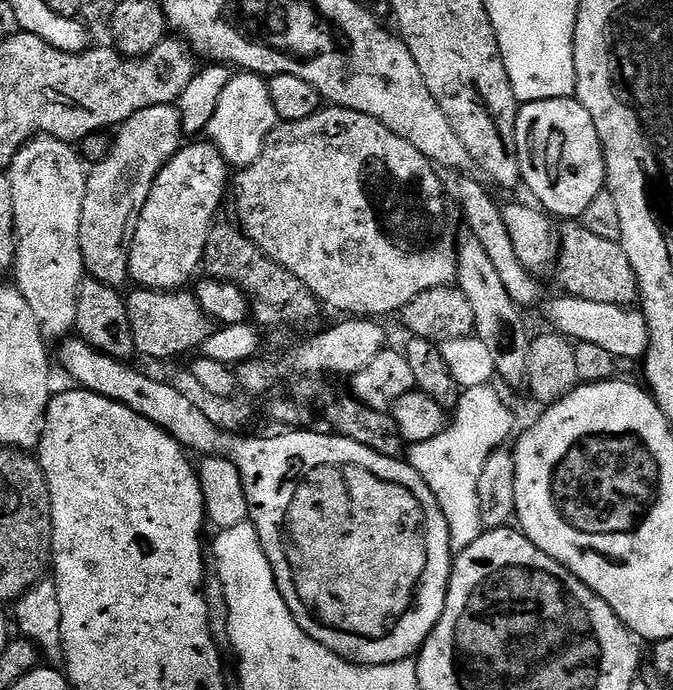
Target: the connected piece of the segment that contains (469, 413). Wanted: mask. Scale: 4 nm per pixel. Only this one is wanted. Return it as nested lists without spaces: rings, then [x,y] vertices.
[[[492,384],[463,389],[454,410],[456,417],[453,420],[451,417],[450,423],[426,445],[426,479],[446,518],[453,553],[466,550],[470,542],[478,542],[486,530],[482,526],[482,510],[478,510],[478,478],[486,467],[486,458],[490,458],[496,448],[505,447],[512,432],[512,412],[494,389]]]

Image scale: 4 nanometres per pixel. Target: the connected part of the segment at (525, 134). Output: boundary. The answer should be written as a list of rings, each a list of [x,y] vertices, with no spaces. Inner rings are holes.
[[[575,97],[521,105],[516,114],[515,146],[523,185],[553,217],[581,219],[597,194],[605,189],[607,176],[601,140],[593,118]]]

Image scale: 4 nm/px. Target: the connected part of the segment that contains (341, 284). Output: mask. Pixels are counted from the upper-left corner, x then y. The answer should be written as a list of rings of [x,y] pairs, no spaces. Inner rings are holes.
[[[324,106],[324,107],[321,107],[321,109],[320,109],[320,111],[318,111],[318,112],[316,112],[316,113],[315,113],[315,114],[313,114],[313,116],[311,116],[311,117],[310,117],[310,118],[302,118],[302,119],[301,119],[301,120],[299,120],[299,121],[298,121],[298,122],[290,122],[290,121],[289,121],[289,120],[286,120],[286,121],[283,121],[283,122],[280,122],[280,123],[277,123],[277,125],[276,125],[276,128],[275,128],[275,129],[274,129],[274,130],[273,130],[273,131],[272,131],[272,133],[270,133],[270,134],[269,134],[269,135],[268,135],[268,143],[267,143],[267,144],[265,144],[265,145],[264,145],[264,149],[263,149],[263,150],[262,150],[262,154],[261,154],[261,155],[260,155],[260,157],[259,157],[259,158],[258,158],[258,159],[257,159],[257,160],[255,160],[255,162],[254,162],[254,163],[253,163],[253,164],[250,164],[250,165],[248,165],[248,167],[247,167],[247,168],[241,168],[241,169],[239,169],[239,171],[237,171],[237,172],[236,172],[236,173],[235,173],[235,176],[234,176],[234,192],[235,192],[235,188],[236,188],[236,216],[237,216],[237,218],[236,218],[236,217],[235,217],[235,219],[236,219],[236,220],[237,220],[237,221],[238,221],[238,227],[239,227],[239,228],[241,228],[241,229],[242,229],[242,230],[243,230],[243,232],[244,232],[244,233],[246,233],[246,235],[248,235],[248,236],[249,236],[249,237],[250,237],[250,239],[251,239],[251,240],[252,240],[252,241],[254,241],[254,243],[255,243],[255,244],[257,244],[257,246],[259,246],[259,248],[260,248],[260,249],[261,249],[261,250],[262,250],[262,254],[266,254],[266,255],[267,255],[267,256],[268,256],[268,257],[269,257],[269,258],[271,258],[271,260],[273,260],[273,261],[274,261],[274,262],[278,262],[278,266],[282,266],[282,267],[283,267],[283,268],[285,268],[285,269],[286,269],[286,270],[290,270],[290,274],[294,274],[294,278],[298,278],[298,279],[299,279],[299,280],[301,280],[301,281],[302,281],[302,282],[303,282],[303,284],[305,284],[305,286],[306,286],[306,287],[308,287],[308,289],[310,289],[310,290],[311,290],[311,291],[312,291],[312,292],[313,292],[313,294],[315,294],[315,296],[316,296],[316,298],[317,298],[317,301],[319,301],[319,303],[320,303],[320,304],[321,304],[321,305],[324,305],[324,304],[329,304],[329,306],[330,306],[330,307],[332,307],[332,308],[337,308],[337,310],[338,310],[338,311],[340,311],[340,312],[344,312],[344,313],[340,313],[340,314],[347,314],[347,315],[348,315],[348,316],[349,316],[349,317],[352,317],[352,318],[384,318],[384,317],[380,317],[380,316],[388,316],[388,315],[390,315],[390,314],[391,314],[391,312],[392,312],[392,315],[393,315],[393,314],[396,314],[396,313],[399,313],[399,311],[400,311],[400,309],[402,309],[402,308],[404,308],[404,307],[405,307],[405,306],[406,306],[406,305],[408,305],[408,303],[410,303],[410,302],[411,302],[411,300],[413,300],[413,299],[414,299],[414,298],[418,298],[418,294],[422,294],[422,293],[423,293],[423,292],[425,292],[425,291],[426,291],[426,290],[430,290],[430,289],[431,289],[431,288],[446,288],[446,287],[449,287],[449,285],[451,285],[451,284],[452,284],[452,283],[453,283],[453,281],[455,281],[455,278],[456,278],[456,245],[457,245],[457,243],[458,243],[458,236],[457,236],[457,233],[456,233],[456,232],[455,232],[455,231],[454,231],[454,232],[453,232],[453,233],[452,233],[452,224],[451,224],[451,222],[450,222],[450,221],[448,221],[448,200],[447,200],[447,198],[446,198],[446,197],[444,197],[444,184],[443,184],[443,182],[442,182],[442,181],[440,181],[440,176],[439,176],[439,175],[440,175],[440,176],[441,176],[441,173],[440,173],[440,172],[439,172],[439,171],[437,171],[437,169],[436,169],[436,168],[435,168],[435,167],[434,167],[434,165],[433,165],[433,163],[432,163],[432,161],[431,161],[431,160],[428,160],[428,159],[426,159],[426,158],[425,158],[425,156],[424,156],[424,155],[423,155],[423,154],[422,154],[422,153],[420,153],[420,152],[419,152],[419,151],[418,151],[418,150],[414,150],[414,146],[410,146],[410,142],[406,142],[406,141],[405,141],[405,140],[403,140],[403,139],[402,139],[402,138],[398,138],[398,134],[394,134],[394,133],[393,133],[393,132],[391,132],[391,131],[390,131],[390,130],[386,130],[386,126],[382,126],[382,122],[378,122],[378,121],[377,121],[377,120],[375,120],[375,119],[374,119],[374,118],[370,118],[370,117],[369,117],[369,116],[367,116],[367,115],[366,115],[366,114],[358,114],[358,113],[357,113],[357,112],[355,112],[355,111],[354,111],[354,110],[346,110],[346,109],[345,109],[345,108],[338,108],[338,107],[335,107],[335,106]]]

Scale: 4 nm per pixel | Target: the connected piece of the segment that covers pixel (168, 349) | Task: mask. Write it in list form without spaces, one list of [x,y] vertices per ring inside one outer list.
[[[139,286],[131,289],[132,293],[127,293],[126,303],[128,306],[128,318],[130,320],[130,330],[134,336],[134,346],[137,353],[142,357],[149,356],[152,360],[172,360],[175,356],[184,356],[187,352],[203,349],[204,343],[211,338],[214,331],[213,321],[208,319],[208,315],[198,306],[195,295],[188,290],[177,290],[175,292],[159,292],[153,288],[142,288]]]

